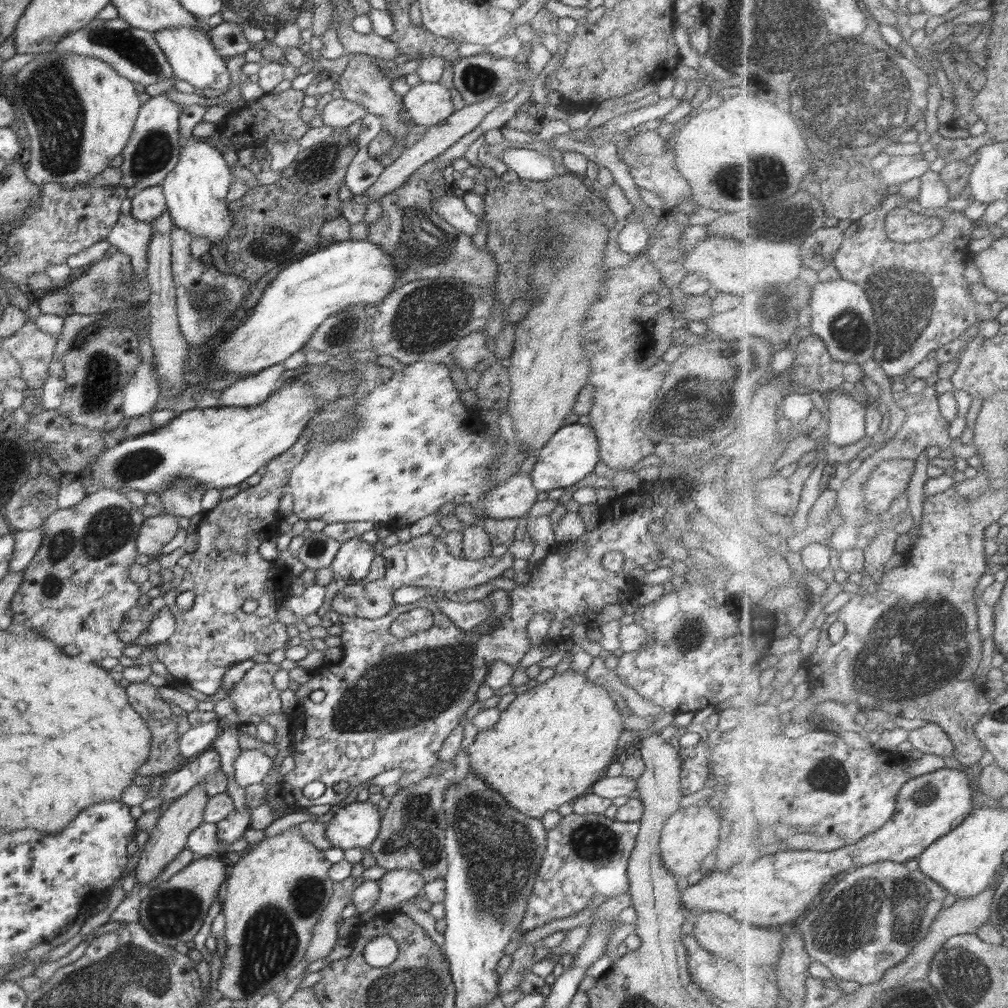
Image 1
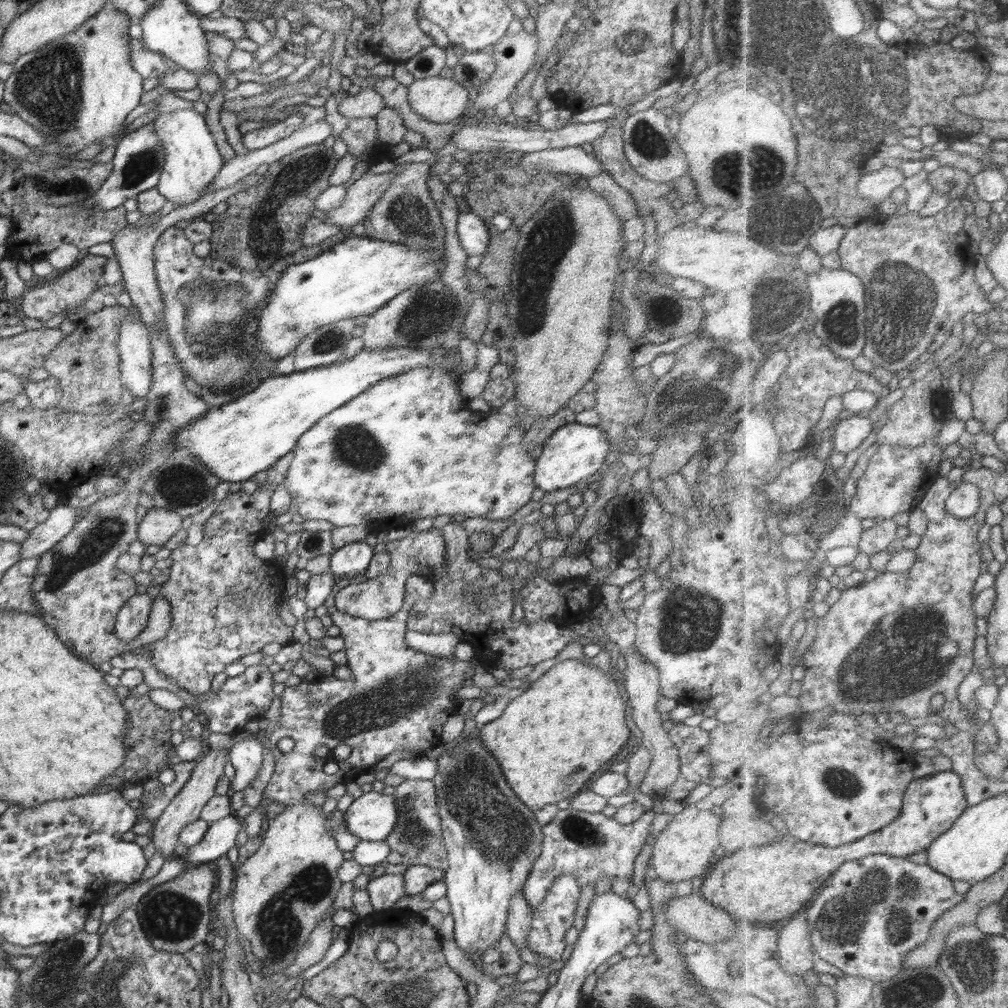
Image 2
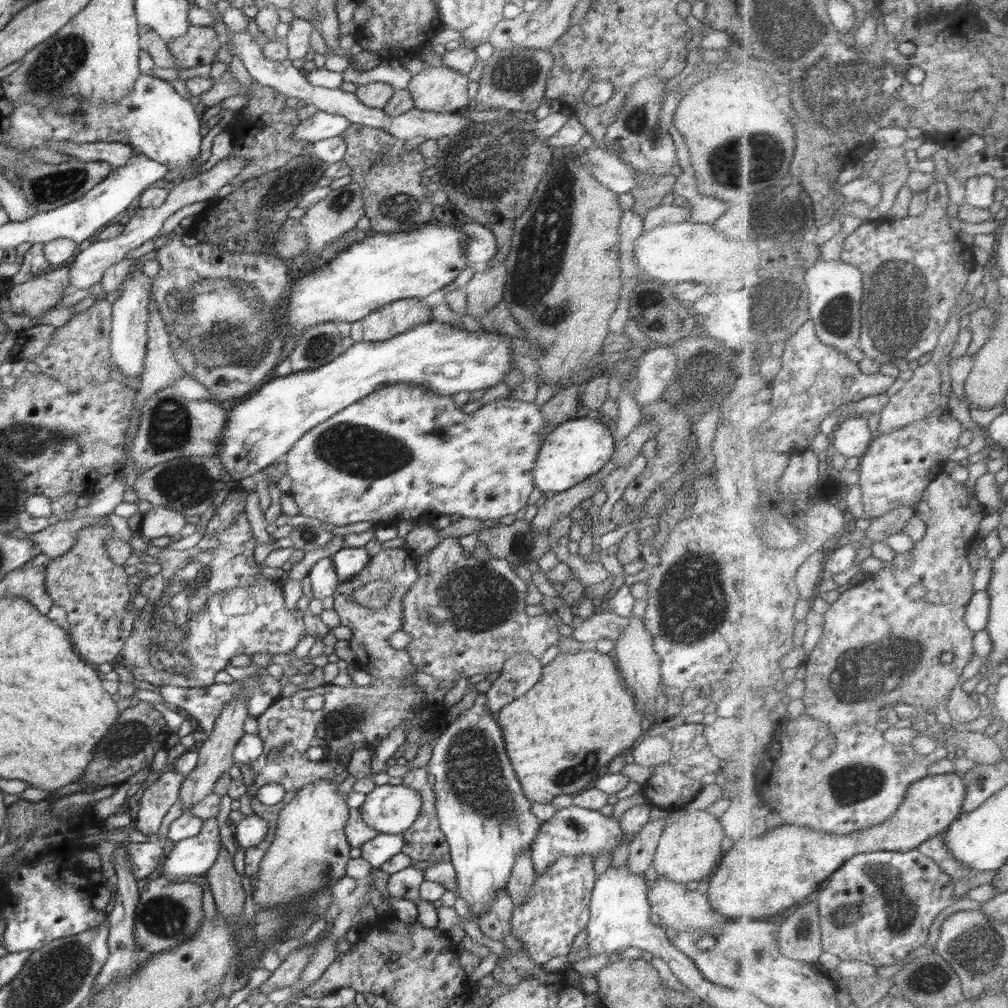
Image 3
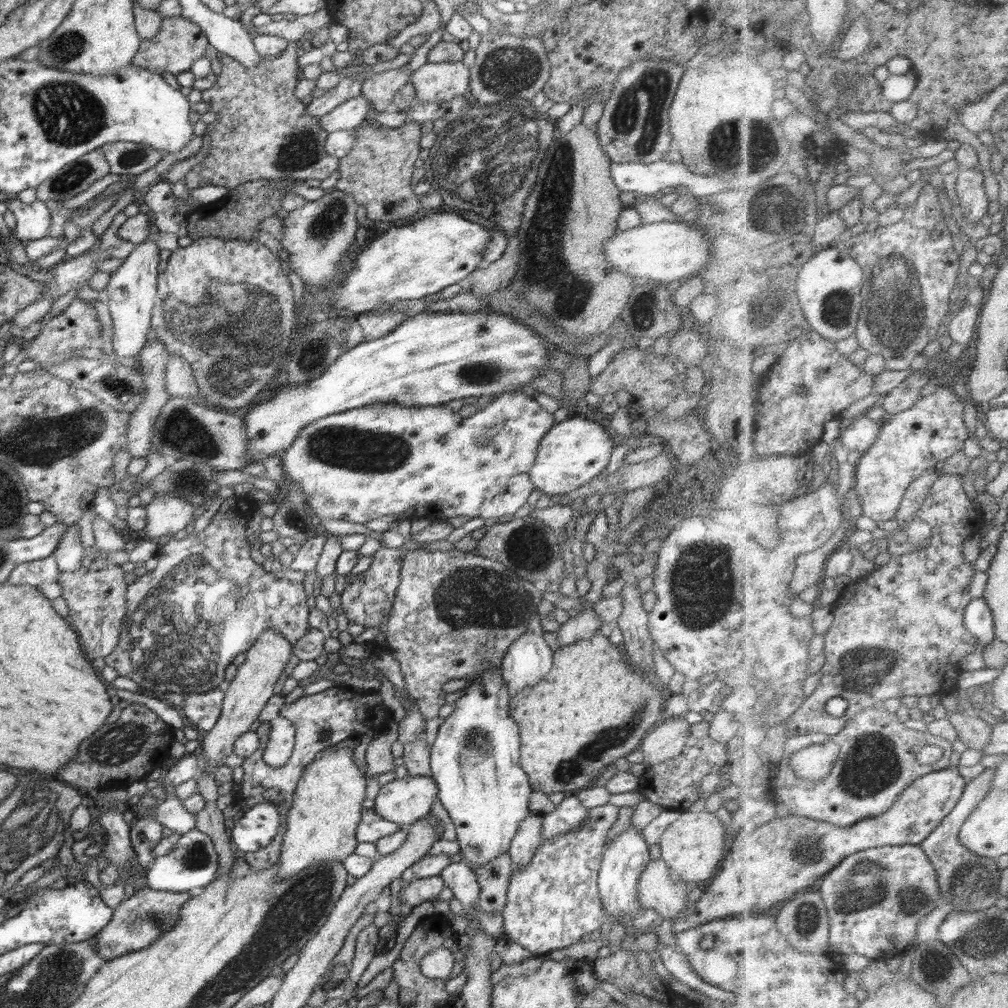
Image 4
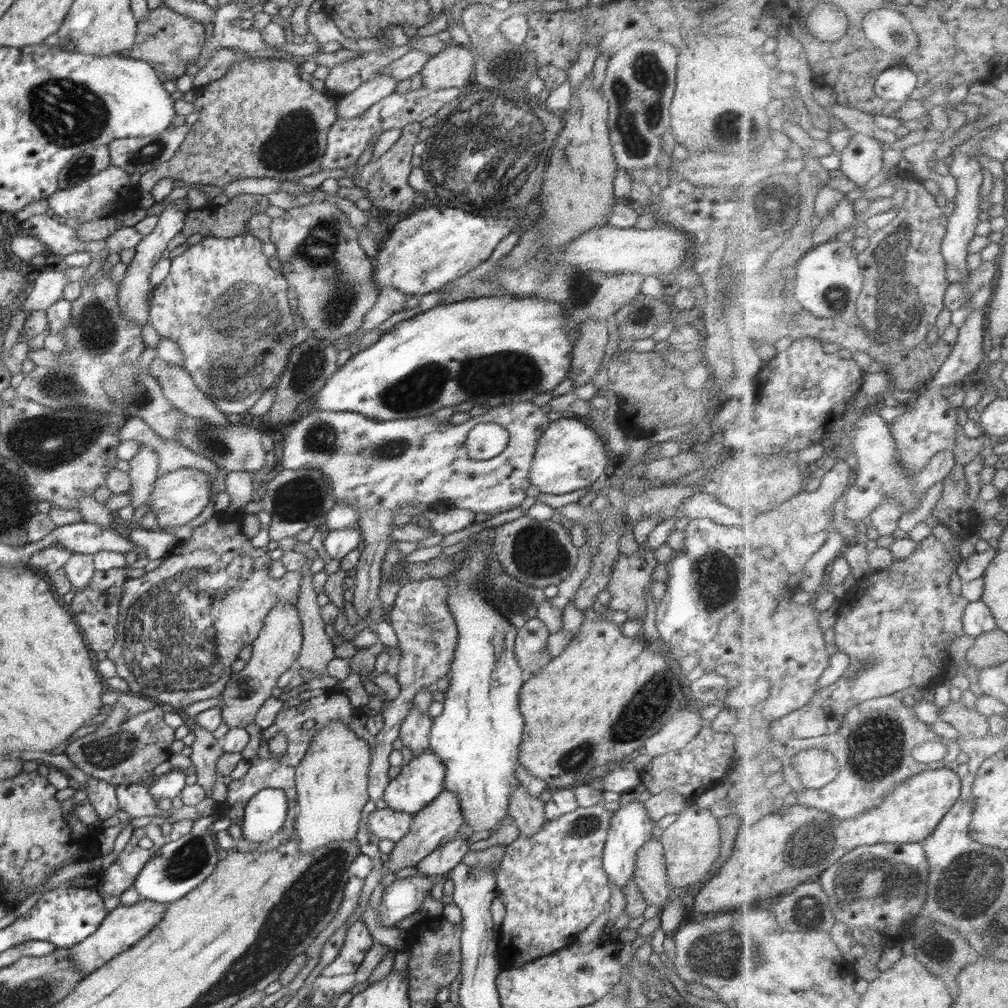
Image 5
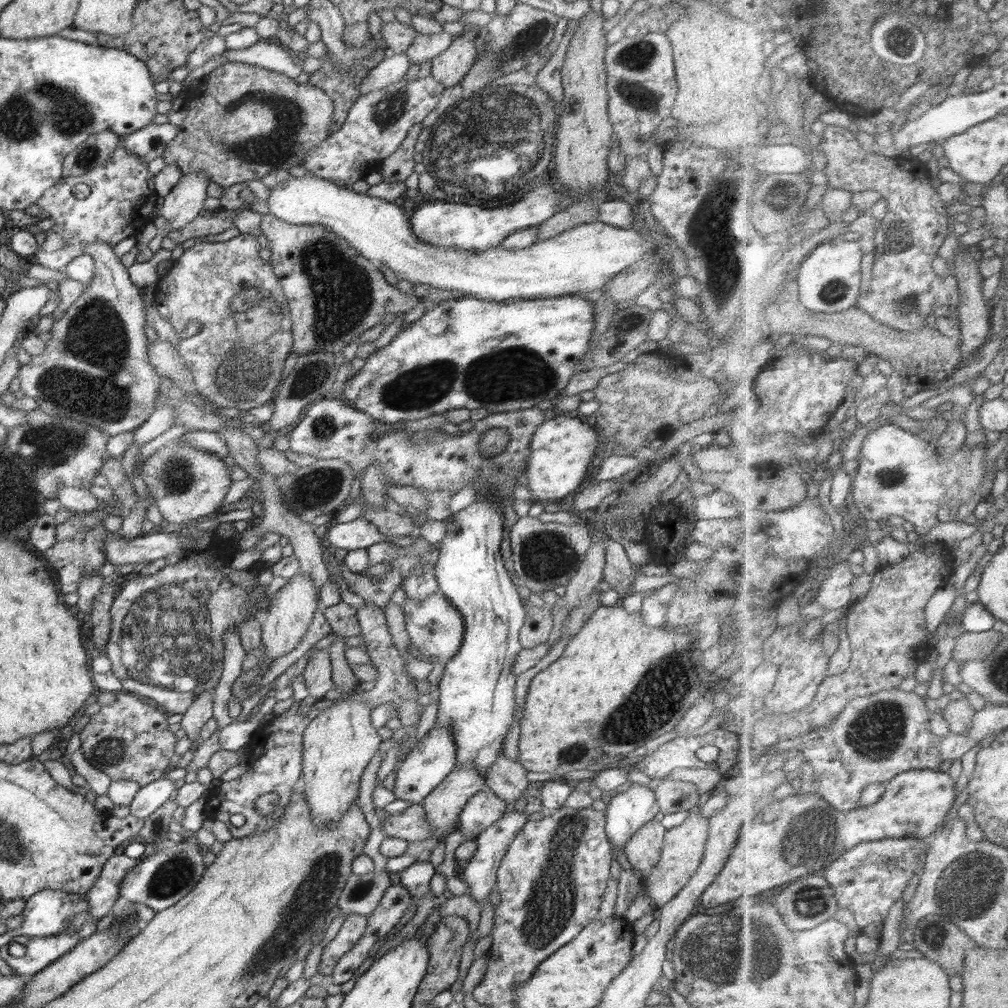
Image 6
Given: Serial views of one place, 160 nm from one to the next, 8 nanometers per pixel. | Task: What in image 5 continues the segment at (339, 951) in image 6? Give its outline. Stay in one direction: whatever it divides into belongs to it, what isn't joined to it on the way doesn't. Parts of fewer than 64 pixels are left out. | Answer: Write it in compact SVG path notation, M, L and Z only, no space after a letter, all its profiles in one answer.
M358 919L350 927L338 957L322 970L322 976L352 974L358 970L364 956L373 946L372 935L366 925Z

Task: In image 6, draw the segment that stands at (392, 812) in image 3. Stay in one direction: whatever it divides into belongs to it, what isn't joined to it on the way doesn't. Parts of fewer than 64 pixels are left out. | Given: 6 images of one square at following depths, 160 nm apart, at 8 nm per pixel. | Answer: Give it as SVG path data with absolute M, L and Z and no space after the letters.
M437 723L425 736L413 746L407 754L402 766L397 771L392 792L396 799L406 800L412 804L421 804L447 776L455 769L456 745L447 726L438 726Z

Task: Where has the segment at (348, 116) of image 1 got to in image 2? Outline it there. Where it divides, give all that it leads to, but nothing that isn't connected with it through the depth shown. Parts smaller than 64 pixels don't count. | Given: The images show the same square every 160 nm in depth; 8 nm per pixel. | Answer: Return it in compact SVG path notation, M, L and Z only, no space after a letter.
M362 89L357 95L347 95L340 100L338 112L346 119L375 117L383 108L383 96L375 89Z

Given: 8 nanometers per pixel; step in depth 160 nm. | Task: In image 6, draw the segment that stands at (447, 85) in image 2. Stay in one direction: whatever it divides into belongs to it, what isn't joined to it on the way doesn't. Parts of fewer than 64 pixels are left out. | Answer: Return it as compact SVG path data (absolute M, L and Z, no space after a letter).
M456 36L444 52L431 60L431 75L445 87L456 86L469 73L477 58L473 37Z

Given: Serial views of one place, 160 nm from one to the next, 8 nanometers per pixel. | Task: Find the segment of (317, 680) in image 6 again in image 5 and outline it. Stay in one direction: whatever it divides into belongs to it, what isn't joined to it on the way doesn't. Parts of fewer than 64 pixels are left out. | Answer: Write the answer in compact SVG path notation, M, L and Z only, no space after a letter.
M297 541L294 551L304 553L307 556L307 563L304 568L300 570L303 574L303 579L301 580L300 594L298 598L298 603L296 604L296 609L298 609L298 615L302 618L302 650L297 657L295 665L299 668L306 668L312 672L313 678L322 678L323 676L328 676L327 667L329 662L336 658L334 656L335 647L331 643L331 638L325 632L325 623L322 621L322 615L320 615L320 606L317 602L316 591L314 591L314 585L312 584L312 573L310 573L310 566L312 562L318 558L316 551L310 546L310 543L304 543L302 541Z

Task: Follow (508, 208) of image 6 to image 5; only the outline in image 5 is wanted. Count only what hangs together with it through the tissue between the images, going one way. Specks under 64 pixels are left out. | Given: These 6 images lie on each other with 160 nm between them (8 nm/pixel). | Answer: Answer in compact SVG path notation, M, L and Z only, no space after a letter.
M432 204L430 206L420 206L416 207L405 219L400 220L395 226L393 231L390 232L388 238L383 240L381 247L378 248L378 254L376 254L376 264L374 267L374 284L378 289L388 288L388 286L392 286L392 288L396 288L396 290L400 290L405 295L410 294L413 296L428 294L429 292L434 292L434 290L440 290L442 286L446 286L446 284L455 281L456 279L468 275L474 268L482 265L488 258L490 258L493 250L498 246L498 243L506 236L506 234L510 234L510 232L514 232L516 230L516 226L518 226L518 220L516 218L510 218L510 220L506 220L506 218L484 218L484 216L474 216L472 213L465 212L464 210L460 210L460 208L438 208L440 204L436 204L436 208L432 208Z

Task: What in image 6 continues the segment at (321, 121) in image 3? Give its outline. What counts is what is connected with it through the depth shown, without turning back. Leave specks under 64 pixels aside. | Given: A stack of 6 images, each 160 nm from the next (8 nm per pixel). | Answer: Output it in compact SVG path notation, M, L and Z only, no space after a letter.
M390 52L362 79L359 86L361 94L374 92L378 88L386 88L405 78L411 62L404 52L393 54Z

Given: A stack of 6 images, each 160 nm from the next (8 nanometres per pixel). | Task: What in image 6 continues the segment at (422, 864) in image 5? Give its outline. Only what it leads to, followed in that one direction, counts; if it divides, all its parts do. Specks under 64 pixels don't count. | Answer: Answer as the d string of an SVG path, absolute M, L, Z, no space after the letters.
M486 788L468 799L459 814L456 829L461 830L468 841L474 841L482 829L492 826L507 813L506 804L507 802Z

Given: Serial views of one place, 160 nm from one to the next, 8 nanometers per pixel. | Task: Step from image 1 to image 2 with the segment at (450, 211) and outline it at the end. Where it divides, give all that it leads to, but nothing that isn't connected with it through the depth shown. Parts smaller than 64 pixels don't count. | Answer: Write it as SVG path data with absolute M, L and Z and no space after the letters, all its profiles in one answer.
M459 212L457 233L460 244L470 257L486 254L490 242L489 232L484 221L474 212Z

